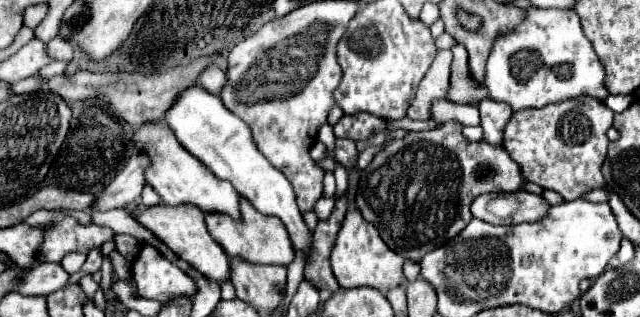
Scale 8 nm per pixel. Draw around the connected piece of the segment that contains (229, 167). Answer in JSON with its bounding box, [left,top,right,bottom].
[165,86,313,262]

